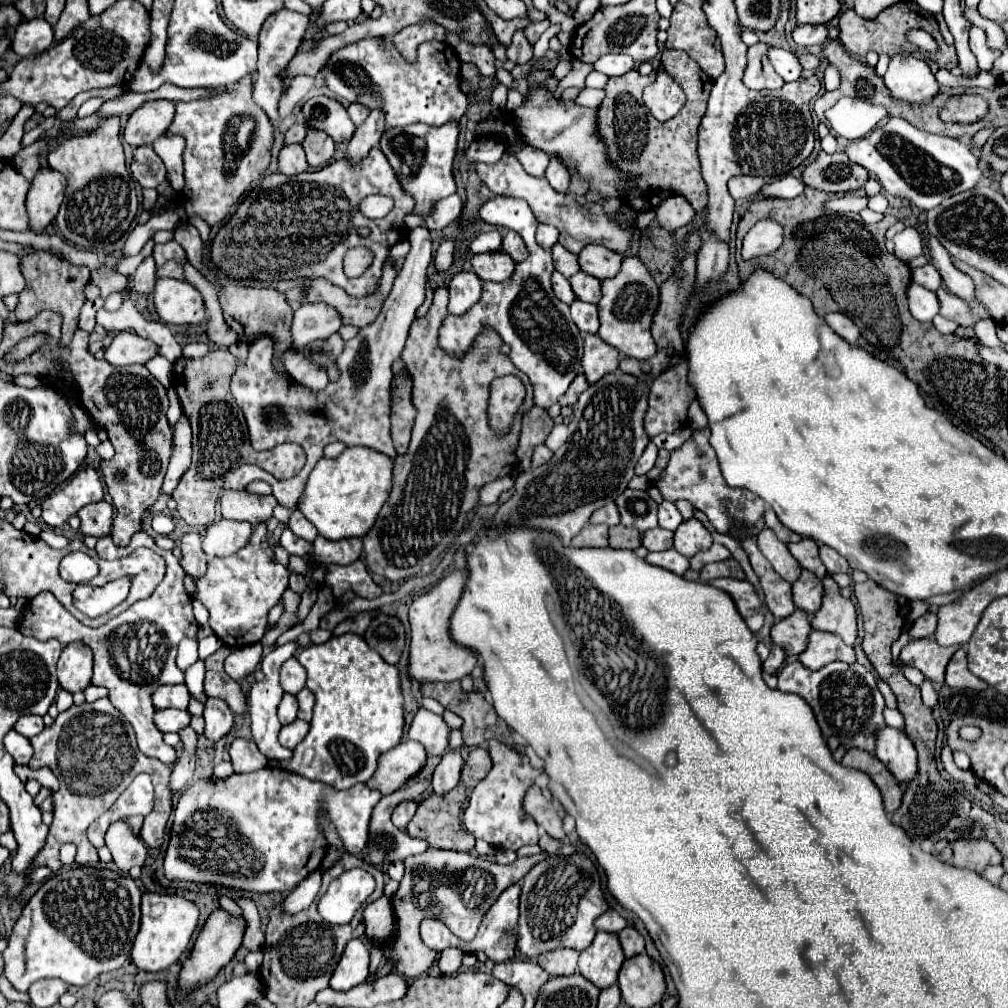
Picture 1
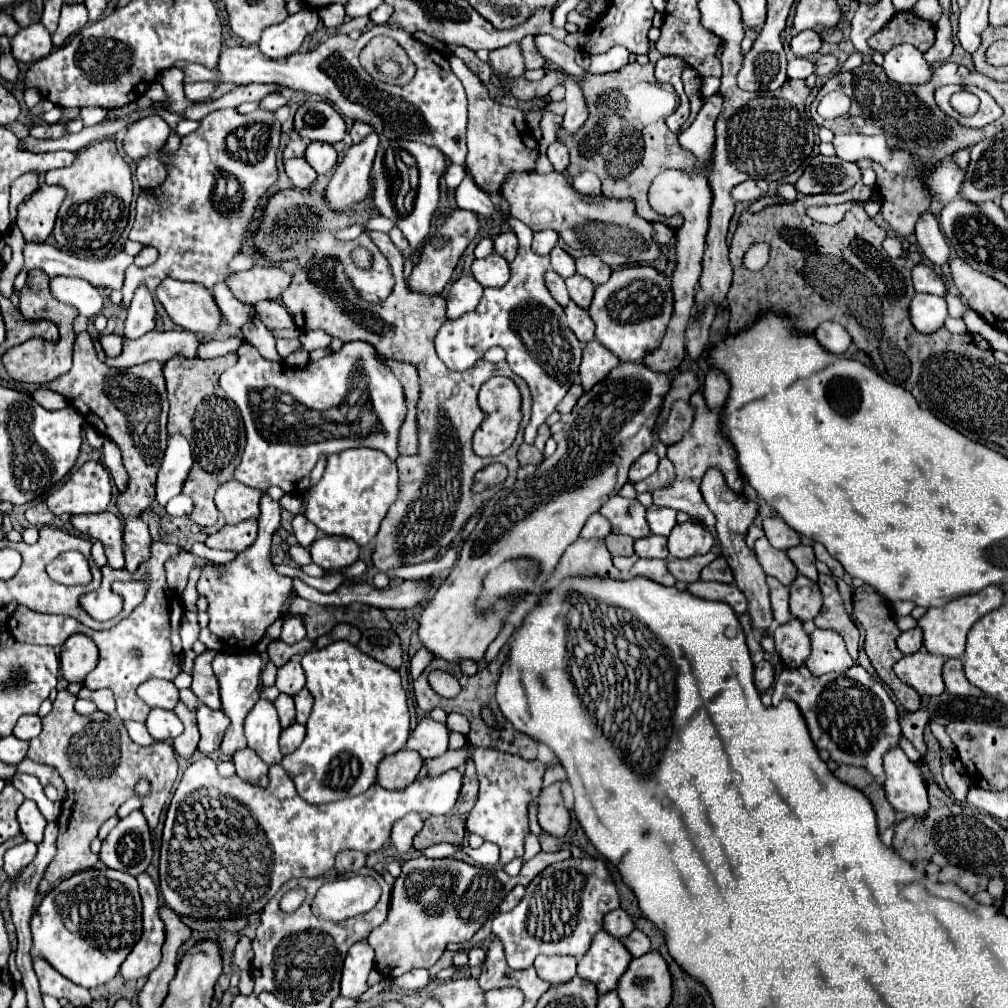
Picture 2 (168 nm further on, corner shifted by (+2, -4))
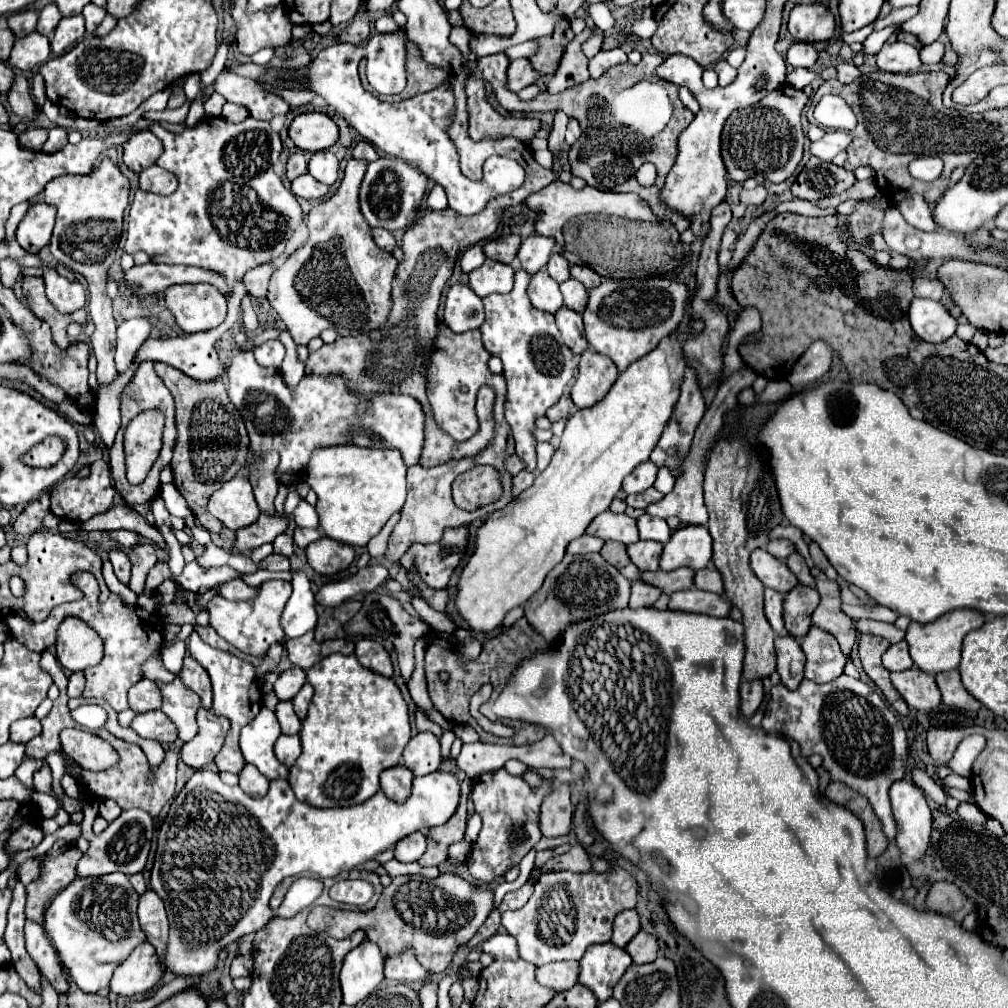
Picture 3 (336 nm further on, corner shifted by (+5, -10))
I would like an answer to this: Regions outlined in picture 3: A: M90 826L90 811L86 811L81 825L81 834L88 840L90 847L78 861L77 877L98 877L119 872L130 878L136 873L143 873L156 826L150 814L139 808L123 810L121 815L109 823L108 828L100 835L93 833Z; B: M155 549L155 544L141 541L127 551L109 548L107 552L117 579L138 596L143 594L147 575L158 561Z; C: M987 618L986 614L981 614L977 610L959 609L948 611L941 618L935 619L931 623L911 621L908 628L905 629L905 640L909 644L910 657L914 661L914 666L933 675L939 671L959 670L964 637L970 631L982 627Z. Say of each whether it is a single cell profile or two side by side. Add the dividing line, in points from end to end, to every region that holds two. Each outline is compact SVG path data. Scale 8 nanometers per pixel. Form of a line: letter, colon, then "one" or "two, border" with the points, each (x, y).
A: one
B: two, border (126, 551), (130, 562), (130, 576), (127, 586)
C: one

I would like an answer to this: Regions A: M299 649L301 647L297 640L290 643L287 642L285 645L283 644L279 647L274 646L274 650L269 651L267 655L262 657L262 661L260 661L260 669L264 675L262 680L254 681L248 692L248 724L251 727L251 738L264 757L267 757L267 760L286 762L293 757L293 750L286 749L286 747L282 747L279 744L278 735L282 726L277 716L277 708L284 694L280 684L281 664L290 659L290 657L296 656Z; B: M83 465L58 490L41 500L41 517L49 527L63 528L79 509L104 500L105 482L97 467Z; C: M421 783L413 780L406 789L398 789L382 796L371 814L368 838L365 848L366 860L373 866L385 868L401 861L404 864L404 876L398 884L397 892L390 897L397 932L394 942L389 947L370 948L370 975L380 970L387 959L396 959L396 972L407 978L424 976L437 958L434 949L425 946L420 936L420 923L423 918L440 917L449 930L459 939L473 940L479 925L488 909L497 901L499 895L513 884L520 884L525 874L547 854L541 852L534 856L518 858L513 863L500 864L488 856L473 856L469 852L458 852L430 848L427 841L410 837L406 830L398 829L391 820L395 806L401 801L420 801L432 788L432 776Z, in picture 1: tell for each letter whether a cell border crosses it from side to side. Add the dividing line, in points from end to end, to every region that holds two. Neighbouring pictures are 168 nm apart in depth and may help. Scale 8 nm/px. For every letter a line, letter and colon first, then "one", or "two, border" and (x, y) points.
A: one
B: one
C: two, border (430, 848), (407, 856), (401, 861)

